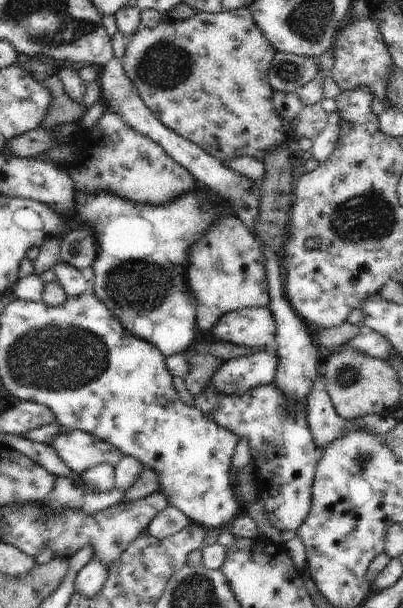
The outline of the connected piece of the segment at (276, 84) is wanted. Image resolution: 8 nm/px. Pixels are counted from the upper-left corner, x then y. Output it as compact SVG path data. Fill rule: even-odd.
M278 52L271 61L268 79L274 92L296 92L320 71L318 60L313 57Z

